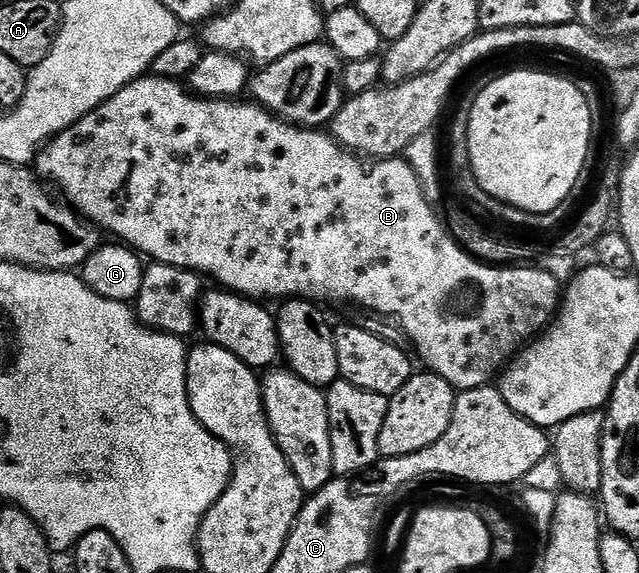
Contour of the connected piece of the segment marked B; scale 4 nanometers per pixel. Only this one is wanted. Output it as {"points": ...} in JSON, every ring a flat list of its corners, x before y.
{"points":[[144,74,135,80,132,84,127,84,121,90,117,90,117,94,113,94,108,98,104,104,96,106,92,112,89,112,82,116,82,118,76,121,75,124,71,124,63,132,56,133,45,144,43,144,41,151,36,155,33,161,33,168,36,173,44,181,56,184,63,193,61,193,62,199,66,201,70,207,74,208,84,220,90,222,94,227,102,230,104,233,112,232,112,237,118,238,122,243,132,247,136,252,142,254,148,261,156,264,168,264,169,266,177,266,178,268,188,268,190,272,198,272,200,277,208,278,212,276,216,285,222,286,224,289,238,292,240,296,249,296,252,300,260,302,266,301,266,296,283,296,282,298,298,298,300,300,309,300,312,302,323,302,319,300,344,300,347,304,356,304,357,307,363,308,359,310,366,310,371,314,378,314,384,318,390,318,398,324,400,330,402,330,407,336,408,341,413,345,415,344,414,355,424,360,426,371,436,372,441,378,445,378,445,382,449,382,459,392,468,392,474,388,488,387,500,375,501,369,530,341,532,338,540,335,550,325,551,321,555,319,555,314,559,310,561,303,561,283,553,274,549,273,542,266,536,266,536,268,527,268,531,266,492,266,485,264,481,260,476,260,474,256,470,256,464,248,459,245,455,239,452,238,451,233,447,231,444,221,435,217,435,212,431,209,431,204,427,201,425,191,425,185,419,180,417,173,410,167,406,159,403,158,379,158,374,161,375,164,368,170,362,159,356,153,347,151,334,140,334,138,323,130,316,130,313,128,305,128,298,124,291,124,288,120,283,120,280,116,274,116,272,112,268,112,266,108,259,107,254,102,248,102,243,98,224,98,221,100,212,100,210,98,204,98,202,96,196,96,192,94,180,81,178,80,166,80,160,76,152,76,150,74]]}

